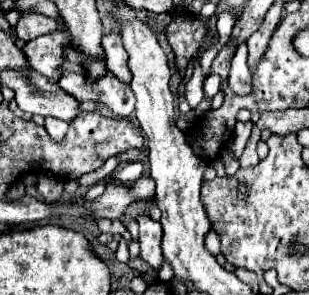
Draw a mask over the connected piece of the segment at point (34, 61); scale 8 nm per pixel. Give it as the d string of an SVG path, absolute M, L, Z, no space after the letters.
M54 31L48 35L40 35L32 41L28 41L22 47L22 53L28 59L28 65L44 75L50 83L56 83L58 79L58 65L60 59L64 59L62 47L70 45L68 43L68 31Z

